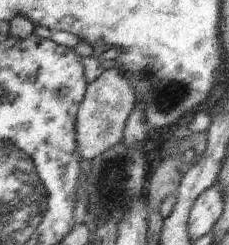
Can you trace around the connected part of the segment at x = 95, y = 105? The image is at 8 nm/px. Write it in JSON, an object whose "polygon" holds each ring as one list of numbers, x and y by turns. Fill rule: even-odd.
{"polygon":[[116,67,106,68,94,82,88,83,86,94,77,114,76,156,82,160,91,160,120,143,123,140,127,118,137,100,136,96,131,82]]}

